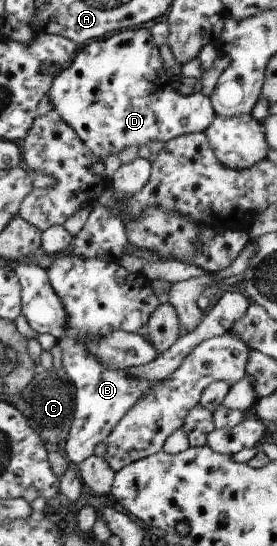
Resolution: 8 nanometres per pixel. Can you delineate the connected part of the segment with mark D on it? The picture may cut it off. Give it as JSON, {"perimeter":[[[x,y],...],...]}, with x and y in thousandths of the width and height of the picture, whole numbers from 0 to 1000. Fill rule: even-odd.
{"perimeter":[[[520,49],[437,55],[292,86],[264,114],[191,145],[177,181],[195,200],[282,242],[361,295],[473,266],[527,267],[560,255],[599,262],[657,245],[740,242],[783,214],[762,176],[708,168],[664,178],[628,163],[628,152],[614,152],[614,141],[592,134],[578,90],[545,57]]]}

